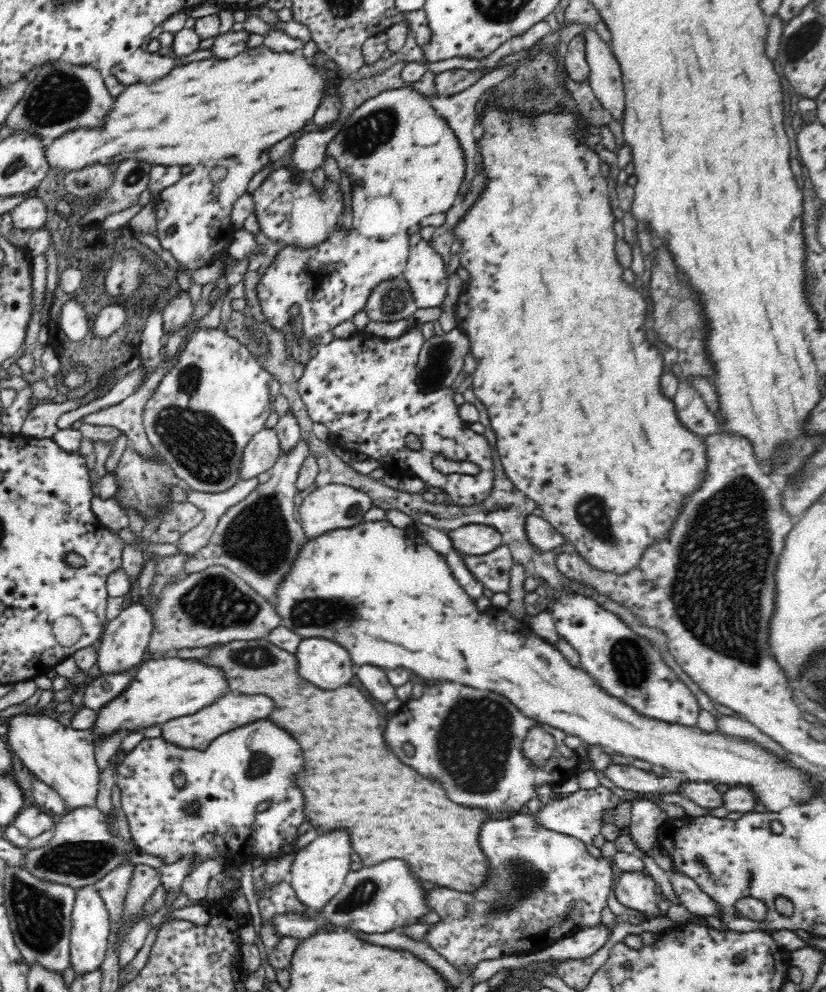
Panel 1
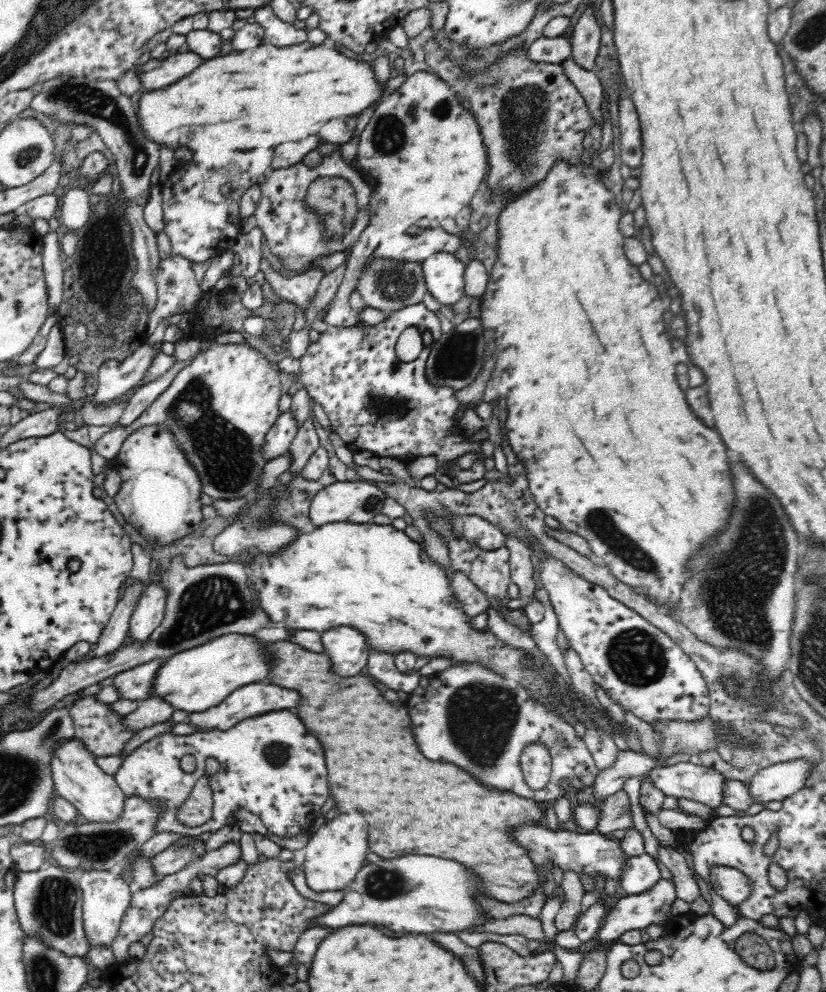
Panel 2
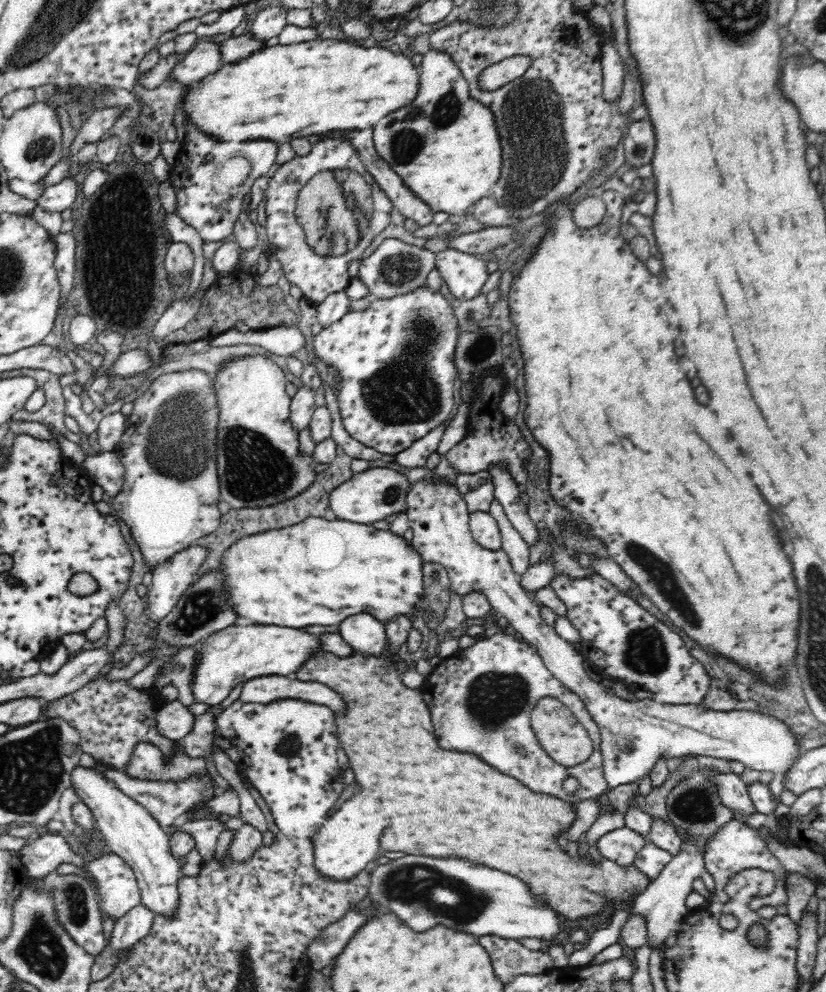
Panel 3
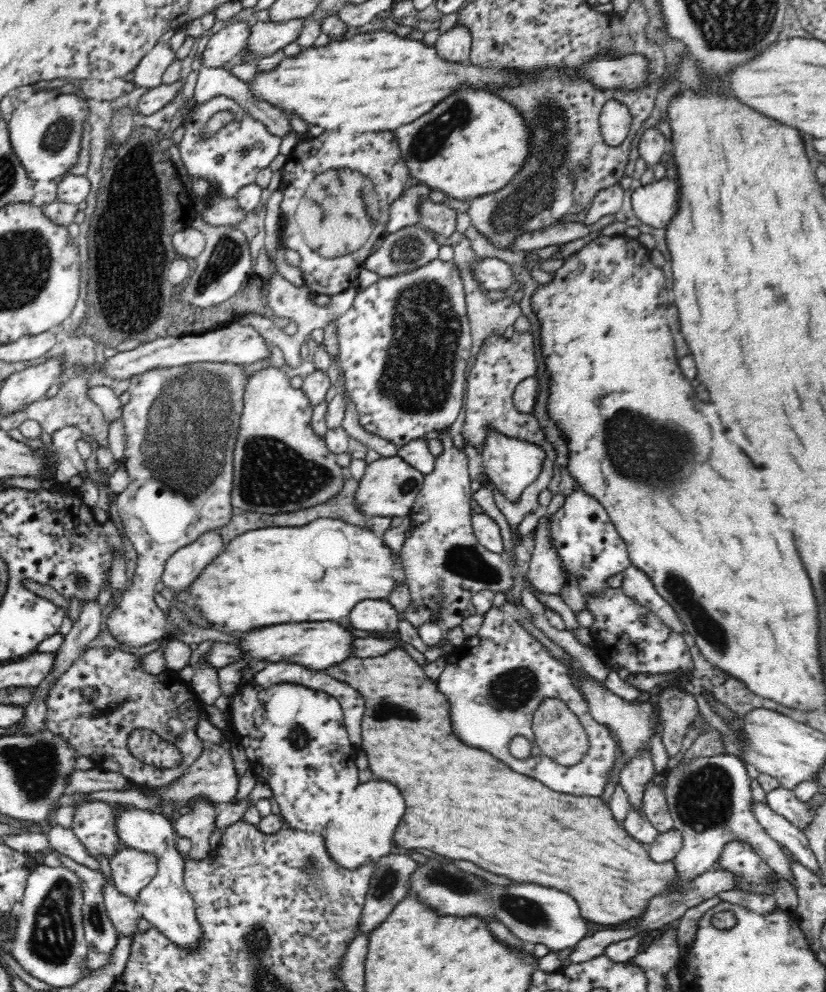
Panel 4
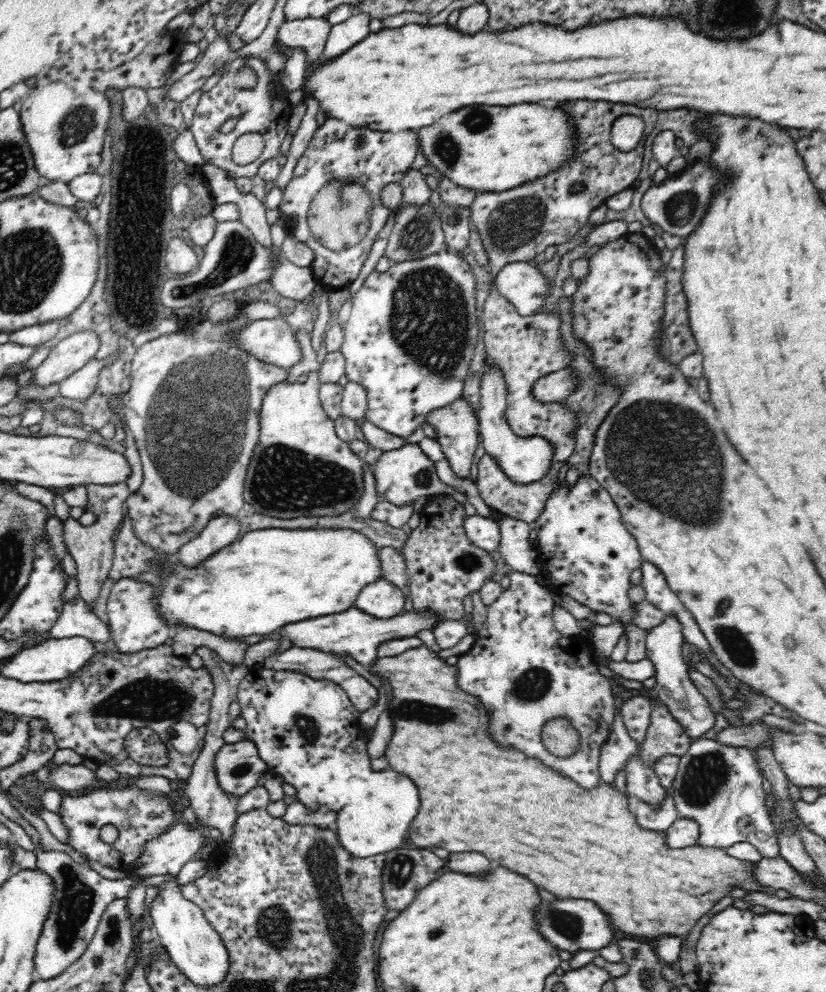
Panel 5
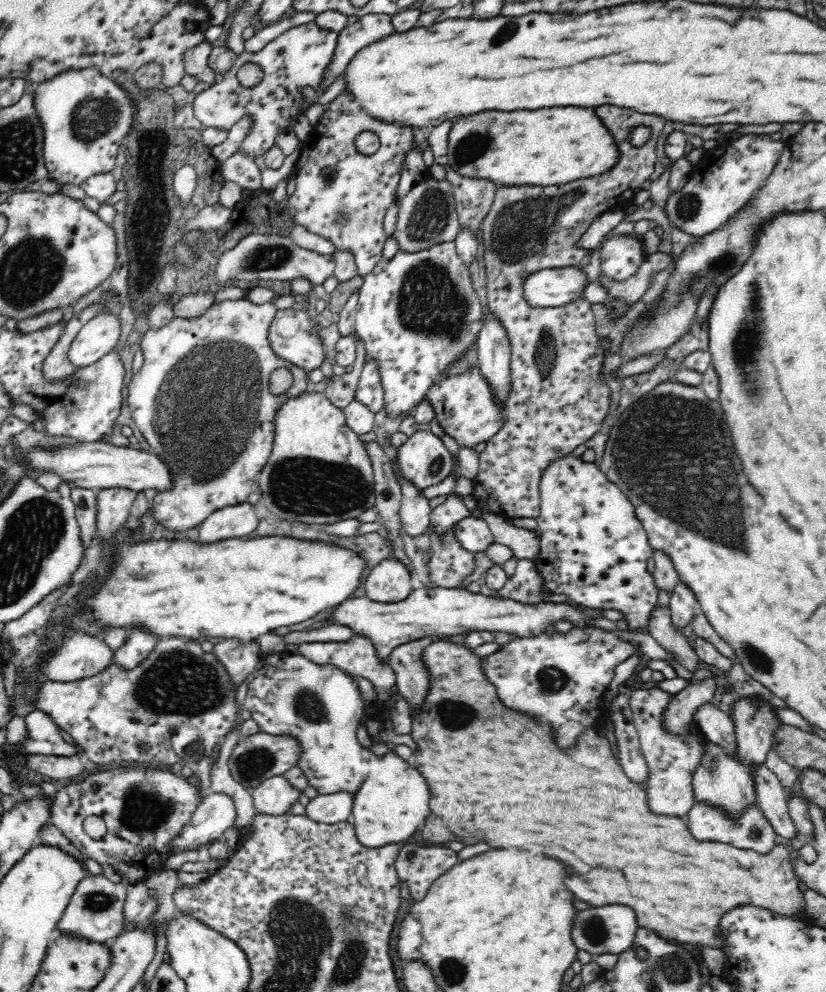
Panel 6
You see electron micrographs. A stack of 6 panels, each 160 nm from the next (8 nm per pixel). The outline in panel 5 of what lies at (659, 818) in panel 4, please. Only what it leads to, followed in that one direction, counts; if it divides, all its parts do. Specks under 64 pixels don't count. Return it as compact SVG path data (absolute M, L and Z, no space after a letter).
M638 755L628 759L623 768L626 773L627 792L640 799L640 802L657 809L667 797L667 790L662 786L655 770L648 767Z

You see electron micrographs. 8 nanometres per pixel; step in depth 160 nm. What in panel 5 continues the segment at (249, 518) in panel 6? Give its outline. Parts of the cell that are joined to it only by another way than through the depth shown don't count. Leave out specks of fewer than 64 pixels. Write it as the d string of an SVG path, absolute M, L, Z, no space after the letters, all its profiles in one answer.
M237 517L214 518L202 532L179 548L178 563L184 568L196 568L200 562L210 558L221 548L232 544L242 534Z

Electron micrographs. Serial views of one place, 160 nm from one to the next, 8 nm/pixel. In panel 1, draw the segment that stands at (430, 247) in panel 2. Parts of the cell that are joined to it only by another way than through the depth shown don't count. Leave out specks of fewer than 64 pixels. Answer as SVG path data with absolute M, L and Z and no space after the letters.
M338 225L330 233L325 242L314 247L284 245L256 284L256 297L268 325L285 334L286 326L292 324L290 308L298 304L303 336L310 344L324 332L352 321L356 313L365 310L376 286L400 275L407 262L410 237L406 234L375 239L361 235L352 225L349 229Z

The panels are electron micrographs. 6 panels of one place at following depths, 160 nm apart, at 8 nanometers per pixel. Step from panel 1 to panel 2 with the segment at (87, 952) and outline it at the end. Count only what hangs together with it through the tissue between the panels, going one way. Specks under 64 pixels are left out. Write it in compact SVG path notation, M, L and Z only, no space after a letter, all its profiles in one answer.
M116 870L82 871L77 872L80 888L82 889L83 928L92 947L111 948L112 941L118 935L124 912L130 904L130 887Z

